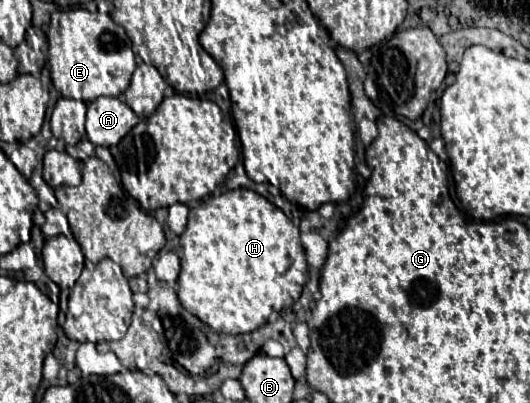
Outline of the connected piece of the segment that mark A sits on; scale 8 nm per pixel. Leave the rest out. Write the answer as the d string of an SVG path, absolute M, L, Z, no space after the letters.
M99 97L87 103L87 137L93 145L117 145L135 125L139 117L117 97Z

